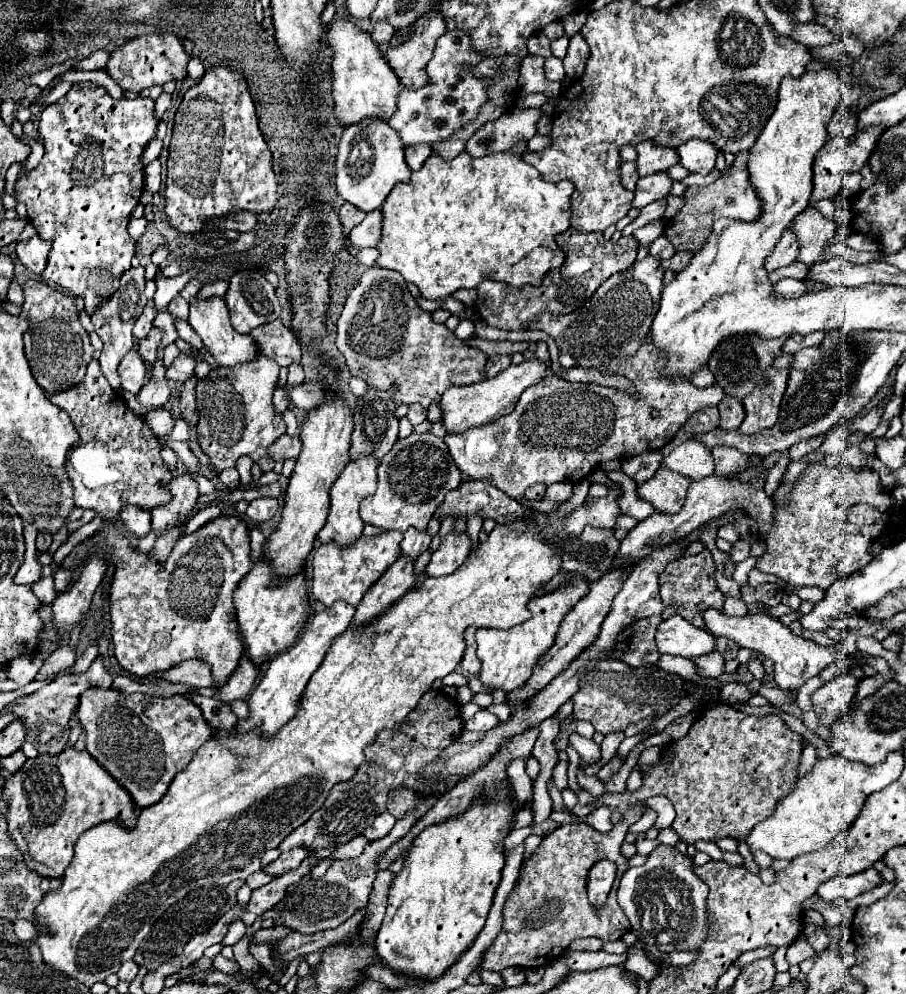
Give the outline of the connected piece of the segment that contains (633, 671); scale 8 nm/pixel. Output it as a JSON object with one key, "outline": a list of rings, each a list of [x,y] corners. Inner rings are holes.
{"outline":[[[595,660],[595,664],[587,664],[587,672],[583,672],[583,680],[579,692],[573,694],[573,718],[589,720],[597,732],[609,734],[623,730],[627,724],[639,722],[643,718],[663,716],[669,708],[673,708],[685,694],[683,678],[677,674],[669,674],[659,668],[629,668],[621,660]]]}

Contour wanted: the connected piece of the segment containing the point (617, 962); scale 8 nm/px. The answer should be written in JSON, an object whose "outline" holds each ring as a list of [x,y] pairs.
{"outline":[[[603,950],[599,952],[573,952],[569,956],[563,956],[563,962],[573,970],[573,972],[585,972],[585,970],[599,970],[605,966],[623,966],[627,960],[627,954],[613,956]]]}

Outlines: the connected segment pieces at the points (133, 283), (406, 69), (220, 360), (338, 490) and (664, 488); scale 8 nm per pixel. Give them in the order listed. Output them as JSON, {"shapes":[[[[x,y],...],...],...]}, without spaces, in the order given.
{"shapes":[[[[137,266],[137,268],[127,270],[123,274],[123,278],[121,278],[119,290],[111,296],[111,300],[107,300],[91,316],[91,322],[95,326],[95,332],[103,340],[103,350],[101,350],[101,356],[99,356],[101,372],[107,378],[107,382],[111,384],[113,390],[119,390],[121,388],[121,380],[119,380],[119,374],[117,374],[117,366],[119,366],[121,358],[133,348],[133,334],[131,334],[131,330],[133,330],[135,320],[139,318],[139,314],[143,312],[143,308],[147,304],[147,298],[143,294],[143,286],[145,286],[145,268],[143,266]]],[[[431,12],[417,20],[415,28],[415,34],[411,34],[405,44],[387,50],[387,62],[399,76],[401,86],[411,90],[419,90],[427,84],[425,66],[433,56],[437,38],[445,34],[445,22],[441,12]]],[[[195,298],[191,302],[189,324],[201,336],[205,348],[215,358],[217,366],[235,366],[235,364],[251,362],[251,360],[255,360],[259,356],[259,348],[255,348],[255,340],[251,340],[251,336],[243,336],[243,334],[239,334],[239,332],[235,332],[231,328],[229,312],[227,312],[227,306],[225,306],[223,298],[211,298],[211,300]]],[[[361,456],[355,462],[349,462],[341,476],[335,480],[331,488],[331,508],[329,508],[329,518],[323,530],[319,532],[321,544],[325,542],[335,542],[337,546],[351,546],[363,532],[363,520],[359,516],[359,502],[365,496],[371,496],[377,488],[377,460],[373,456]]],[[[663,464],[655,472],[655,476],[637,486],[637,494],[647,500],[655,512],[675,514],[681,510],[685,502],[685,494],[689,488],[689,478],[665,468]]]]}

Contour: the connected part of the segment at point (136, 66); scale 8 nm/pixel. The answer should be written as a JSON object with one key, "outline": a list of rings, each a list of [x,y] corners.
{"outline":[[[149,34],[135,40],[129,40],[123,46],[117,46],[107,60],[107,74],[123,88],[141,92],[153,84],[165,84],[169,80],[183,80],[187,76],[189,54],[185,54],[183,44],[173,34]]]}

